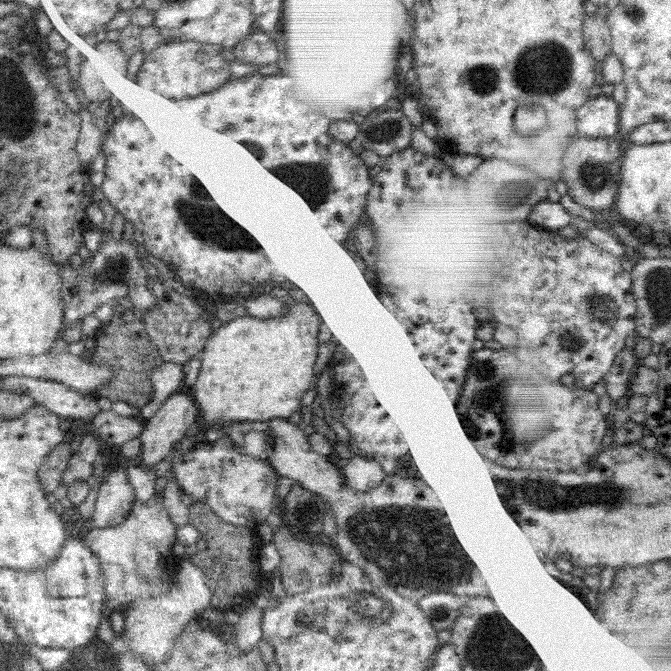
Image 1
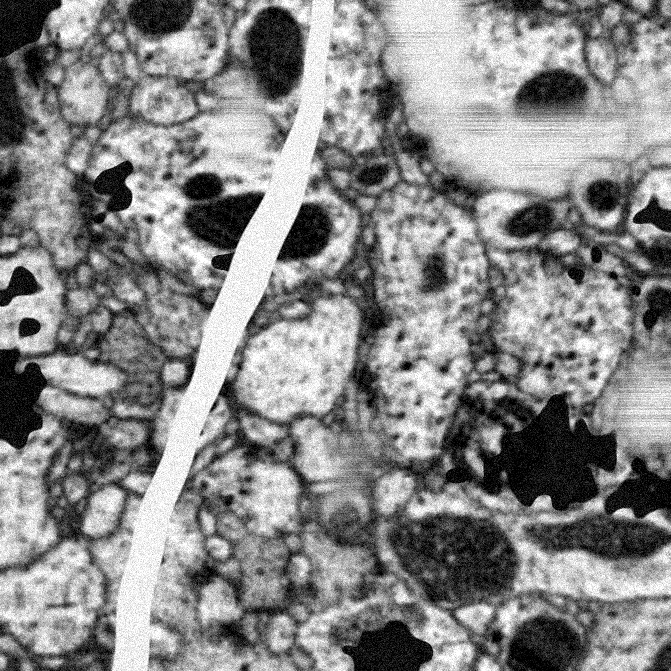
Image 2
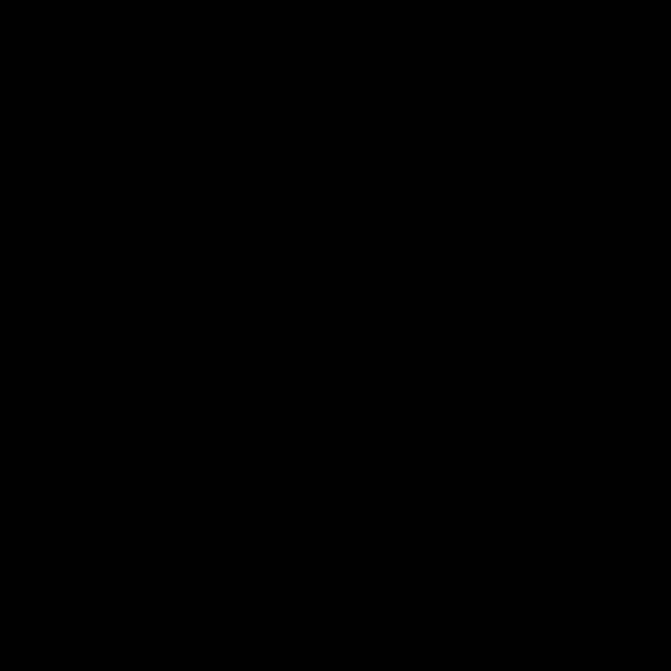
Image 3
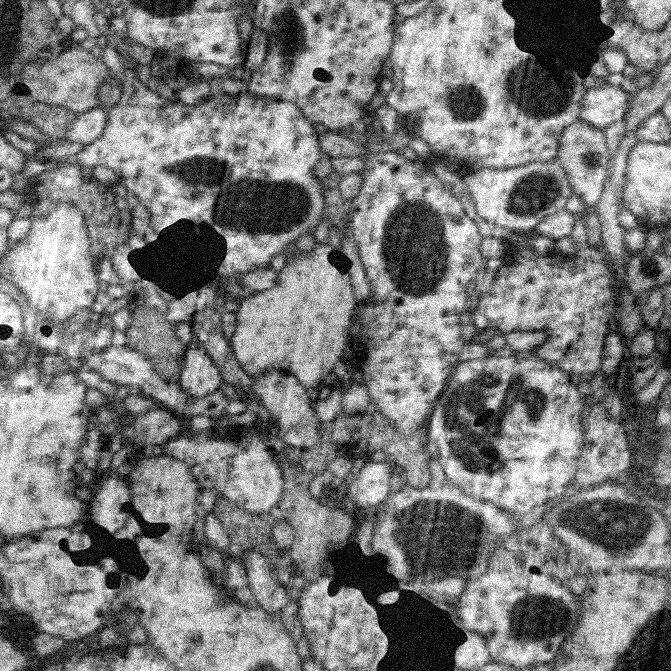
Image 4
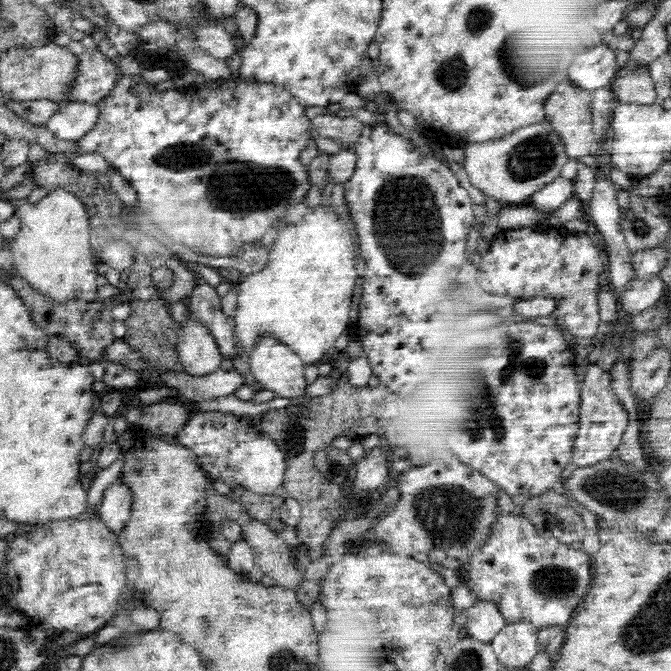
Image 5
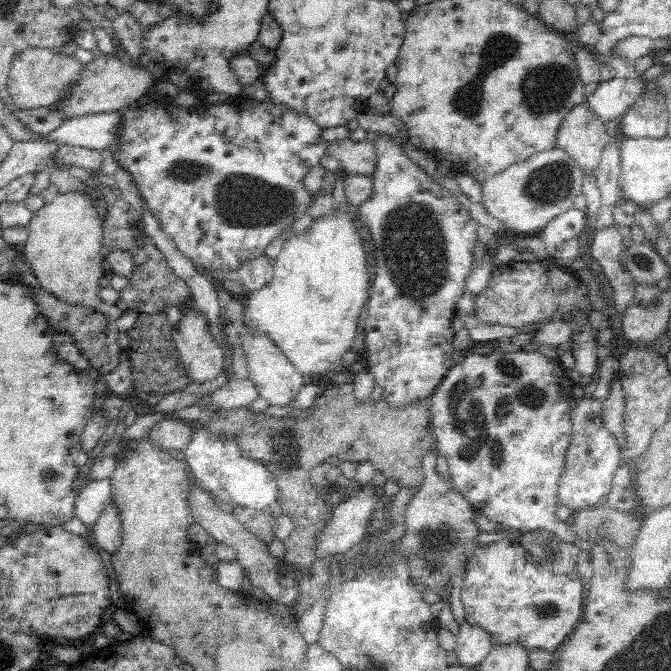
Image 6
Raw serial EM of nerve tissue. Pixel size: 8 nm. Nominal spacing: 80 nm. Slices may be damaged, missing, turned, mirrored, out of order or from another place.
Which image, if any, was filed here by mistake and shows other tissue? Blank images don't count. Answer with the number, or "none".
none

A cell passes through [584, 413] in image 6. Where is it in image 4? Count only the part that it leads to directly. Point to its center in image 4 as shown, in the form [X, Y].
[606, 454]

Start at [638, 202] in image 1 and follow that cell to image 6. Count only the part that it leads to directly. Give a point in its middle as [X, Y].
[652, 170]

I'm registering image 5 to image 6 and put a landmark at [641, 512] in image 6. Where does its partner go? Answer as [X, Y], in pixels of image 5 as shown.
[647, 475]

